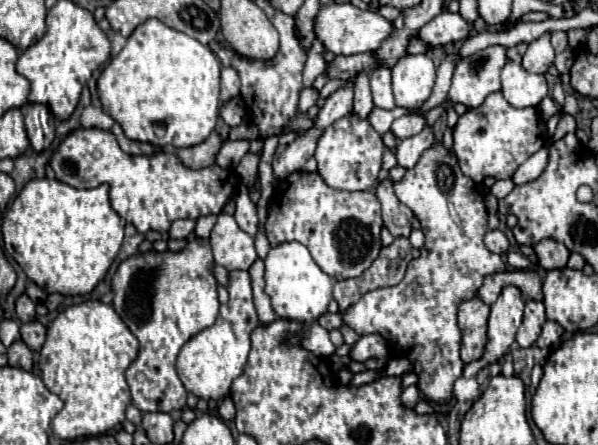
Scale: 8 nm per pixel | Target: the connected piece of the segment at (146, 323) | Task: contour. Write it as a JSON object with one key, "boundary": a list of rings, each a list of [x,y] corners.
{"boundary":[[[194,238],[188,242],[188,246],[182,252],[136,254],[124,260],[112,278],[112,290],[114,290],[112,306],[140,342],[138,356],[126,370],[126,382],[132,392],[132,404],[140,412],[178,414],[186,406],[186,388],[176,374],[176,356],[186,340],[190,340],[200,330],[212,326],[214,320],[218,318],[220,302],[216,294],[216,280],[210,274],[212,262],[214,258],[212,258],[210,242],[206,238]]]}

